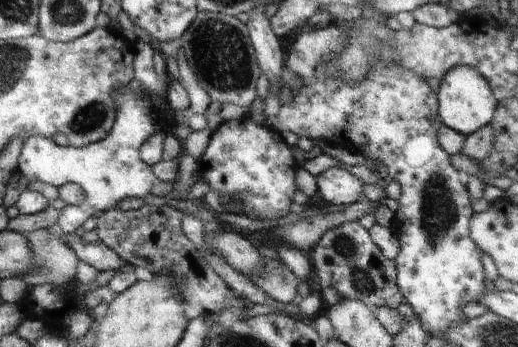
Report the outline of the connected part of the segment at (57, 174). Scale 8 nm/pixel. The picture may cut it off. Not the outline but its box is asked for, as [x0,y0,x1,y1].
[19,87,172,234]

